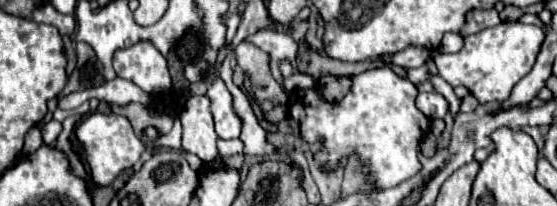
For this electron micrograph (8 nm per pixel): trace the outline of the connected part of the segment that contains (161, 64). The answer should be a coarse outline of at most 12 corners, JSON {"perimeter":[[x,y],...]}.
{"perimeter":[[148,40],[116,50],[120,78],[170,92],[166,58]]}

